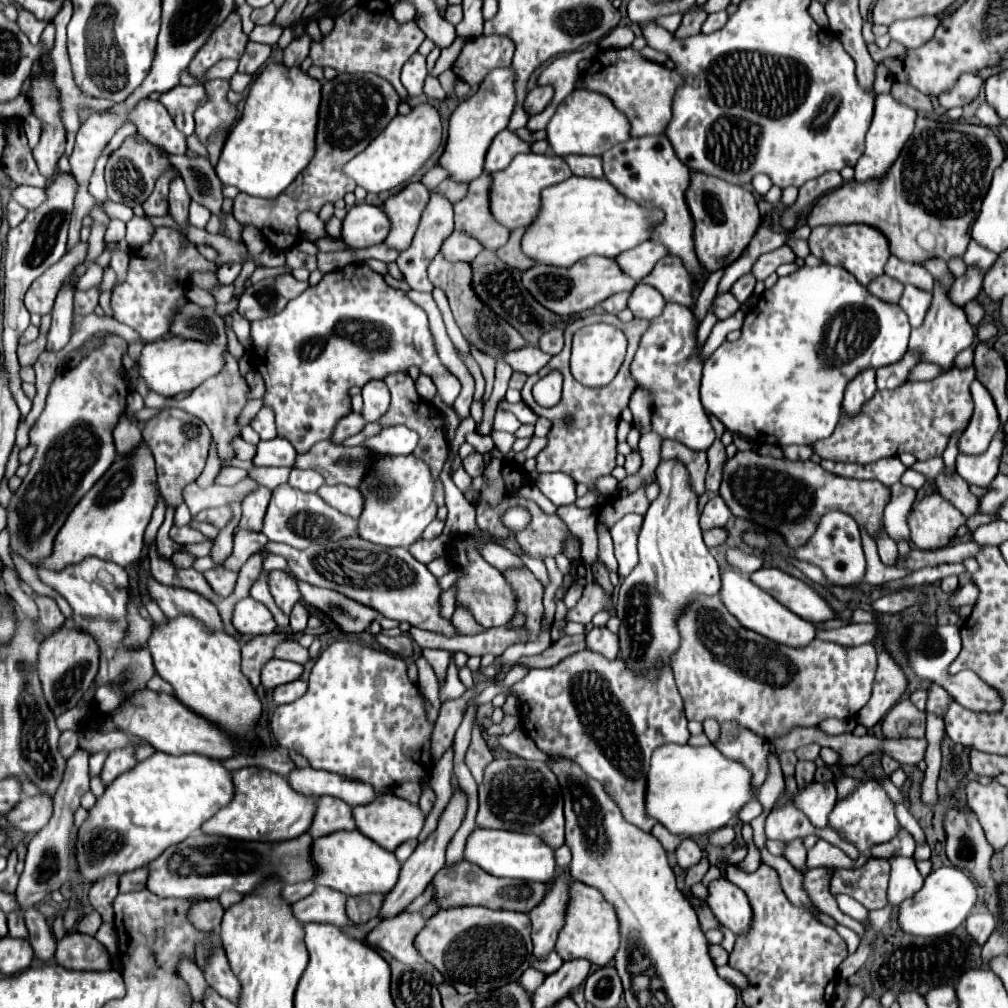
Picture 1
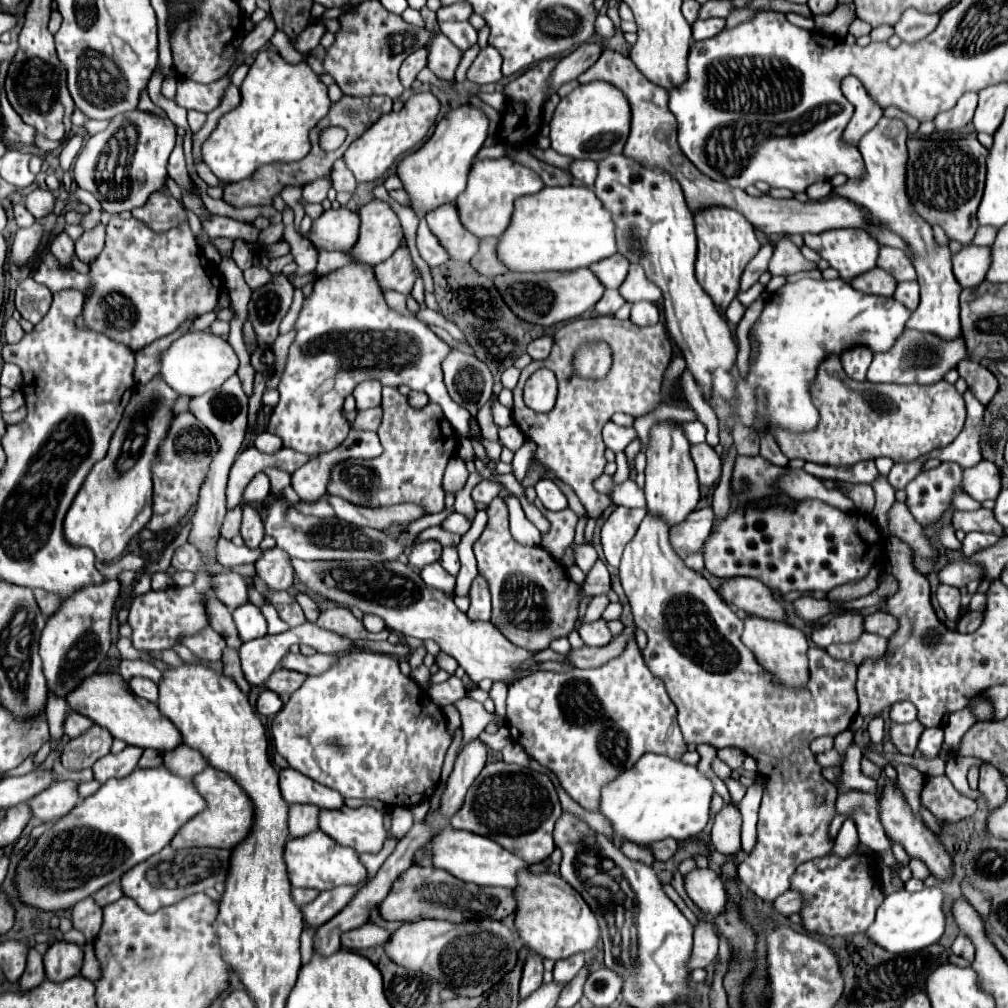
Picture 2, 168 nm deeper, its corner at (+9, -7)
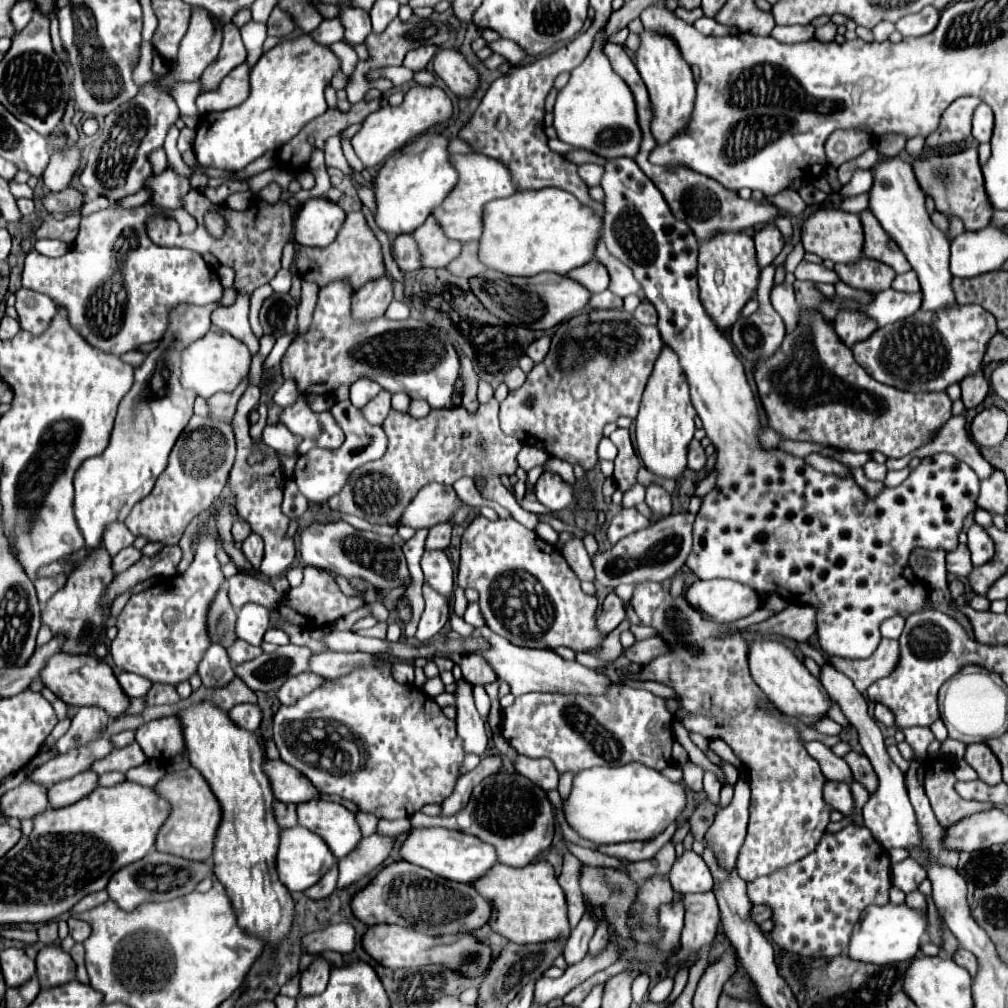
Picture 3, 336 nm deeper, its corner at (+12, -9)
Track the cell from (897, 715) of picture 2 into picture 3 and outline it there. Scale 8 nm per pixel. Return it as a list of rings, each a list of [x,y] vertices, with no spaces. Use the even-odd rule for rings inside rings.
[[[876,705],[876,709],[874,709],[874,717],[882,723],[882,725],[886,725],[886,727],[892,727],[892,729],[896,729],[896,721],[894,721],[894,715],[892,715],[892,711],[888,709],[888,707],[884,707],[884,705]]]

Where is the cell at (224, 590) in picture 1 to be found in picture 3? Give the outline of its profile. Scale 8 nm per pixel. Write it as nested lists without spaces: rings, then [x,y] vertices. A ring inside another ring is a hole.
[[[238,573],[228,579],[228,597],[234,609],[244,607],[246,603],[258,603],[266,609],[276,609],[280,601],[280,595],[268,581],[246,573]]]

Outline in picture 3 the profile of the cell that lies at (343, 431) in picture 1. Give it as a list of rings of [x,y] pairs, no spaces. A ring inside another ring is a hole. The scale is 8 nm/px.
[[[380,391],[376,395],[376,399],[372,399],[366,407],[362,407],[364,419],[368,419],[368,423],[372,423],[372,425],[382,425],[388,411],[390,411],[390,393],[388,391]]]

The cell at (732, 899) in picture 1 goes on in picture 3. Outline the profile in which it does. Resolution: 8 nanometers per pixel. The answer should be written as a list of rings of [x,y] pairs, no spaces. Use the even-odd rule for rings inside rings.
[[[684,851],[682,857],[670,869],[668,875],[676,893],[708,893],[714,887],[714,877],[708,871],[708,865],[694,851]]]

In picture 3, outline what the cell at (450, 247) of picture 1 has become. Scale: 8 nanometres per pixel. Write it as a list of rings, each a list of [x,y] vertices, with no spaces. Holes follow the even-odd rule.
[[[410,233],[396,237],[394,255],[396,255],[396,263],[398,263],[400,271],[404,271],[404,273],[416,271],[422,267],[420,265],[420,249],[416,249],[416,241]]]

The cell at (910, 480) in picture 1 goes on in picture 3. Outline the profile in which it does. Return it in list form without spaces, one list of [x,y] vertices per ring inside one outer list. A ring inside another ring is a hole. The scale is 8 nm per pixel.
[[[954,415],[952,421],[948,421],[940,433],[924,447],[916,449],[914,453],[906,455],[904,459],[888,459],[886,461],[886,467],[890,471],[896,471],[896,469],[904,469],[908,465],[908,461],[912,457],[928,457],[928,455],[936,455],[936,453],[950,453],[954,455],[956,459],[964,461],[966,465],[970,465],[980,479],[986,479],[994,467],[980,455],[976,443],[970,439],[970,433],[966,429],[966,417],[964,415]]]

